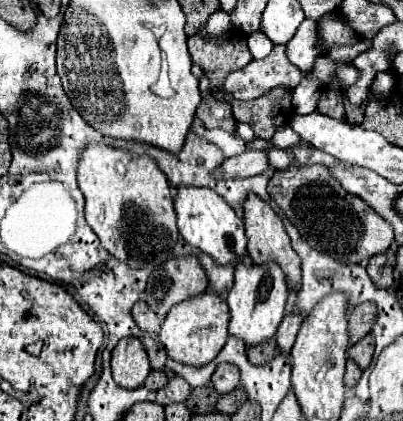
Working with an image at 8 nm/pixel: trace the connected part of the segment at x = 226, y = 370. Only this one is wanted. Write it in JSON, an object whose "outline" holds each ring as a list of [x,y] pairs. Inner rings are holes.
{"outline":[[[230,363],[218,365],[218,369],[216,369],[214,375],[212,375],[212,385],[214,385],[216,393],[218,393],[218,395],[232,393],[232,391],[238,387],[238,383],[240,383],[238,375],[240,375],[240,373],[238,373],[238,369],[236,369],[234,365],[230,365]]]}

